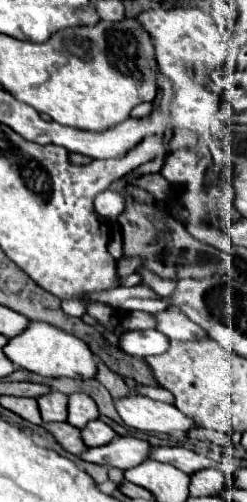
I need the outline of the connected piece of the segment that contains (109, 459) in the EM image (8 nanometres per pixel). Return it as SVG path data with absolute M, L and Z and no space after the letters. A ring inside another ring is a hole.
M114 437L114 441L110 441L108 445L86 449L86 453L82 453L80 459L124 471L124 469L130 469L130 467L142 463L144 459L148 459L148 453L150 453L150 445L142 439Z

